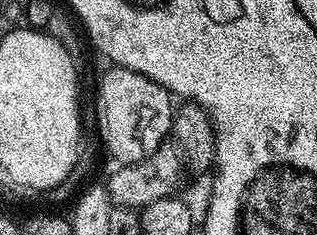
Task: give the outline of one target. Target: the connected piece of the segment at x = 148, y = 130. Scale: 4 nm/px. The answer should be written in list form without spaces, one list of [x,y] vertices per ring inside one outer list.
[[[115,65],[108,69],[97,86],[97,122],[101,125],[101,142],[114,158],[114,163],[142,162],[170,137],[174,99],[159,83],[139,72]]]

